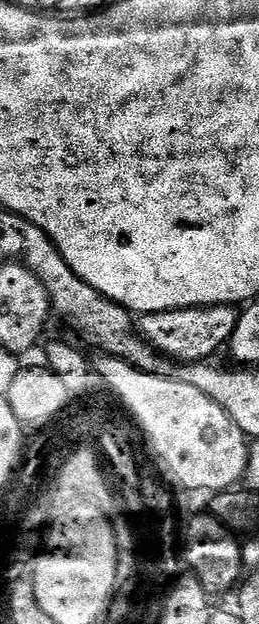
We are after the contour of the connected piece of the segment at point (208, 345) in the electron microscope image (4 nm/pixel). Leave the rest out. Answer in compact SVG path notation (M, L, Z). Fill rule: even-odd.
M234 305L183 307L179 310L157 311L141 315L137 329L146 342L170 360L179 363L206 362L228 344L238 324L240 310Z

